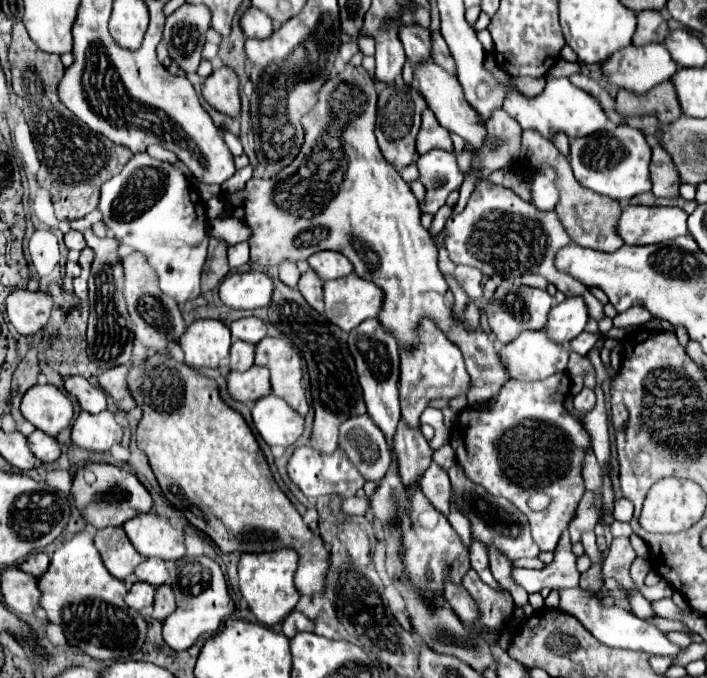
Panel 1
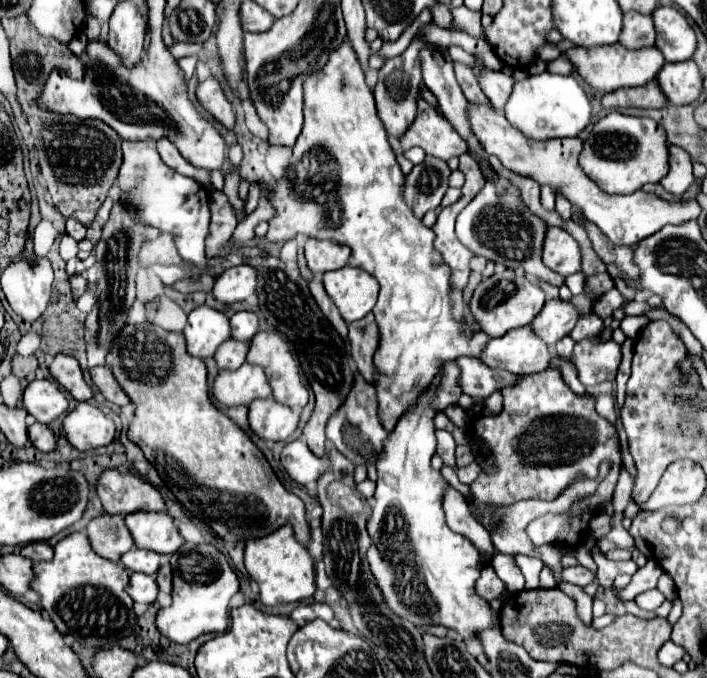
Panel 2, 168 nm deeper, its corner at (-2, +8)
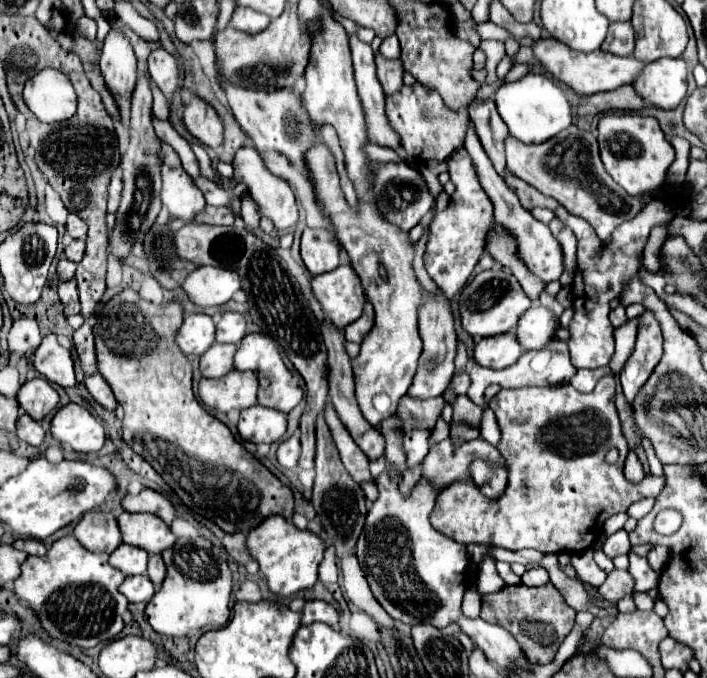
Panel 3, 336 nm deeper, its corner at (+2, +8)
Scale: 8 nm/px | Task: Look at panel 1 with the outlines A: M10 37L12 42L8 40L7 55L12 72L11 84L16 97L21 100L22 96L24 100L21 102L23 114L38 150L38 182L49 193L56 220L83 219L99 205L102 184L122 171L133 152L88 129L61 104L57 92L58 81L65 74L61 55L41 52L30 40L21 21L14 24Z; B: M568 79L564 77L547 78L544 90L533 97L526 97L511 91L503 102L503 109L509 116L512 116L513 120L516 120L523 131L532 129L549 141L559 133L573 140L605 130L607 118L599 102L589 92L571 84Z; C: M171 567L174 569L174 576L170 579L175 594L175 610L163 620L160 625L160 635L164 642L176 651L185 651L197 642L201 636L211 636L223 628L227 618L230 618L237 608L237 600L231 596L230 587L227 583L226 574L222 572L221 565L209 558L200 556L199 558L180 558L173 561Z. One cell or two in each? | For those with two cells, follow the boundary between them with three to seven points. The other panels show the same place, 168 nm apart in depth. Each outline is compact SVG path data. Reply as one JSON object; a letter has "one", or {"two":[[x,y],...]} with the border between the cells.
{"A":"one","B":"one","C":"one"}

